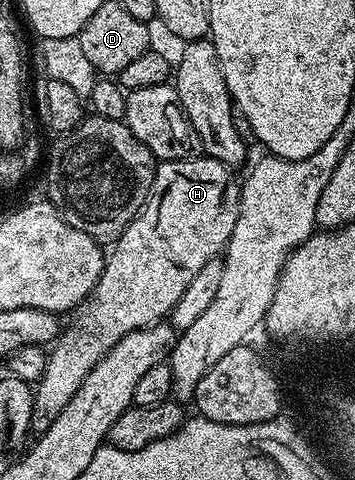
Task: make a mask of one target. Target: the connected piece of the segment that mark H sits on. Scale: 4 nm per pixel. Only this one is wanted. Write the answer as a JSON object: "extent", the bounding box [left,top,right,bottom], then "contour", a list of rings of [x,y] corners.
{"extent":[31,157,240,433],"contour":[[[206,157],[198,159],[169,159],[160,162],[156,166],[153,185],[145,205],[135,214],[131,224],[121,233],[121,237],[114,240],[112,247],[115,248],[109,251],[109,254],[106,256],[103,272],[99,280],[96,281],[94,289],[91,290],[91,294],[87,296],[82,306],[74,312],[74,315],[76,314],[75,320],[68,327],[66,324],[62,328],[61,334],[54,340],[53,346],[50,348],[47,364],[45,365],[45,373],[33,387],[35,396],[33,397],[33,417],[31,418],[32,432],[42,433],[47,431],[49,425],[61,413],[61,409],[65,409],[65,405],[69,405],[69,401],[73,401],[73,393],[77,393],[77,389],[81,389],[81,381],[85,381],[85,377],[95,368],[101,356],[113,345],[117,345],[117,341],[121,341],[121,337],[125,337],[142,327],[153,327],[156,323],[166,320],[177,305],[177,301],[181,301],[181,293],[185,293],[185,289],[189,289],[189,281],[193,281],[193,277],[197,277],[197,273],[201,273],[201,269],[205,269],[205,265],[210,259],[224,254],[227,242],[237,225],[237,217],[239,216],[240,184],[237,182],[237,179],[235,183],[235,179],[231,175],[234,174],[223,163],[218,163],[216,159],[208,159]]]}

